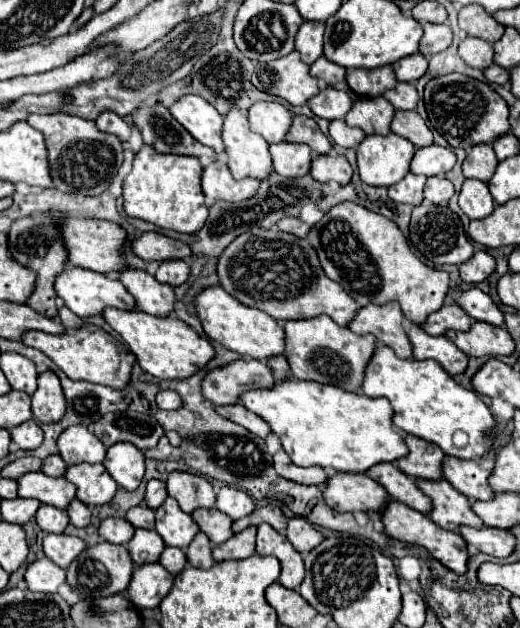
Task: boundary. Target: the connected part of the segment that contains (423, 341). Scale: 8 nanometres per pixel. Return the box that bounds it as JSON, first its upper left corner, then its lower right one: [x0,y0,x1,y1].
[408,327,468,377]

